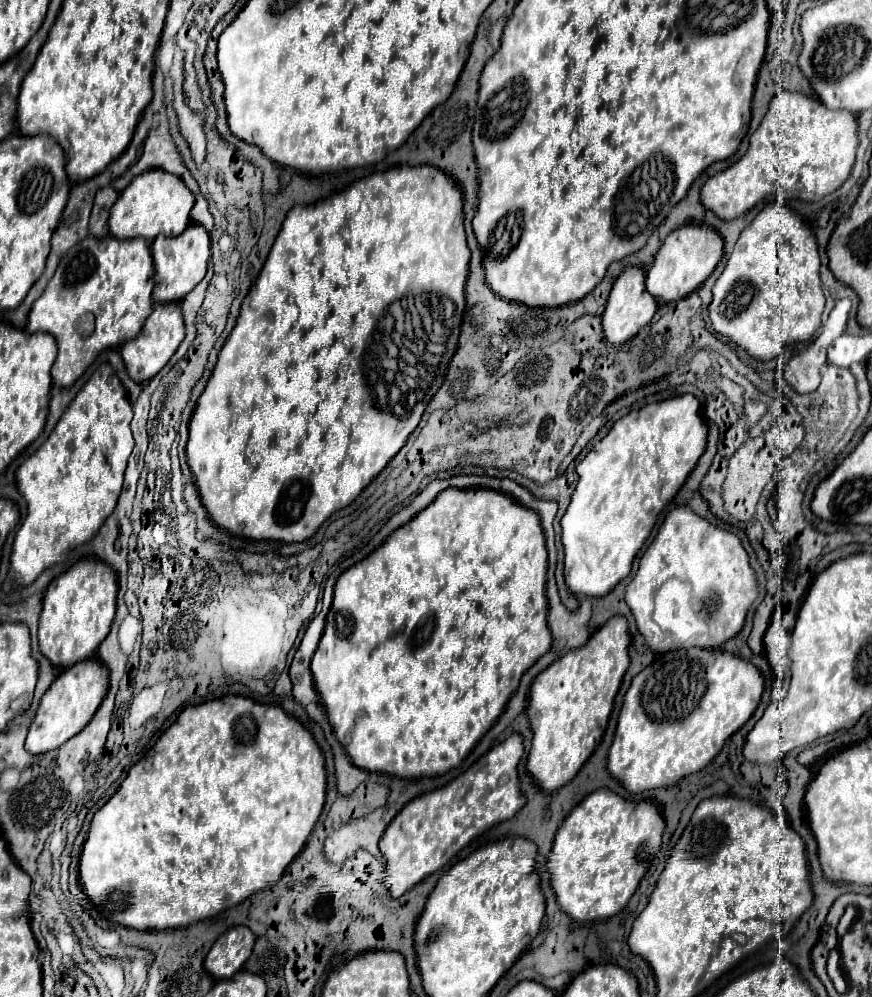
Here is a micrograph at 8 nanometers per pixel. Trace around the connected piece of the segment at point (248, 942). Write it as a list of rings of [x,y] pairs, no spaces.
[[[234,926],[218,936],[204,960],[204,966],[216,980],[230,978],[244,966],[244,962],[252,954],[254,942],[256,936],[250,932],[250,928]]]

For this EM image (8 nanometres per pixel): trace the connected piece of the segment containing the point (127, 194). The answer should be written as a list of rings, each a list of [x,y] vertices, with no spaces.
[[[148,170],[136,176],[118,196],[118,200],[110,208],[108,228],[110,234],[120,240],[130,240],[138,236],[154,240],[158,234],[176,236],[184,232],[184,228],[190,224],[192,206],[194,206],[194,194],[186,188],[186,184],[180,178],[168,176],[168,172]]]

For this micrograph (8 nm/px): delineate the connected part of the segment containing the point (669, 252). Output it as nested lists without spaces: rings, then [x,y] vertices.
[[[686,224],[676,232],[670,232],[662,242],[658,254],[654,256],[652,266],[646,272],[646,290],[656,300],[664,300],[664,302],[676,302],[688,296],[690,292],[700,288],[702,282],[712,274],[712,270],[722,258],[722,248],[724,248],[722,236],[702,226]]]

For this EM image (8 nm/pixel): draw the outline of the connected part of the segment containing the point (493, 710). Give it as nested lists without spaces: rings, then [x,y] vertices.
[[[468,488],[468,490],[444,490],[440,496],[416,514],[408,524],[396,528],[382,546],[378,546],[362,562],[346,570],[334,588],[334,602],[326,616],[326,628],[312,658],[312,676],[320,702],[326,708],[328,722],[334,728],[336,738],[344,746],[352,764],[368,770],[382,772],[396,778],[422,778],[446,774],[448,770],[460,766],[460,762],[470,754],[474,744],[492,728],[496,718],[504,712],[508,698],[518,688],[520,678],[526,668],[530,668],[552,644],[550,630],[546,626],[548,602],[546,602],[546,540],[540,518],[536,512],[516,504],[508,494],[488,490],[488,488]]]

